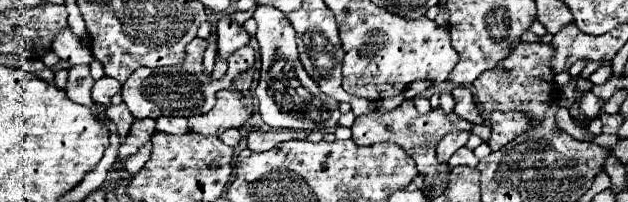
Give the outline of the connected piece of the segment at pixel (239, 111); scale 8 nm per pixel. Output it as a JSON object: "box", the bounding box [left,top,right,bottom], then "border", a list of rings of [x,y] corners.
{"box":[189,67,255,137],"border":[[[251,67],[249,71],[241,73],[239,77],[235,77],[235,81],[231,83],[229,89],[223,89],[217,93],[217,105],[207,113],[207,115],[195,115],[195,117],[189,117],[189,131],[193,133],[201,133],[201,135],[215,135],[219,137],[223,131],[227,129],[241,129],[249,117],[253,115],[253,99],[251,99],[251,83],[253,83],[253,73],[255,73],[255,67]]]}

